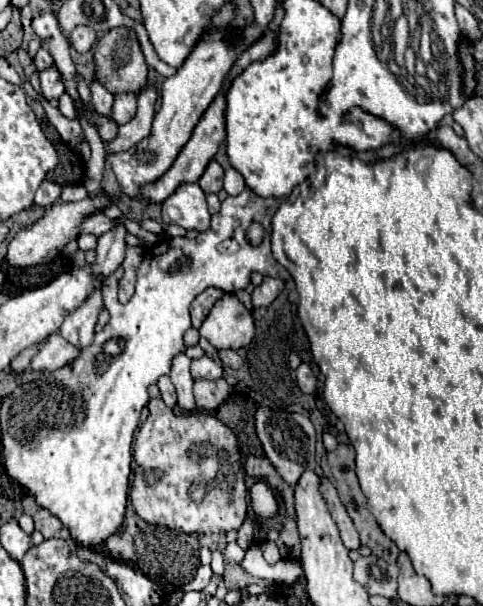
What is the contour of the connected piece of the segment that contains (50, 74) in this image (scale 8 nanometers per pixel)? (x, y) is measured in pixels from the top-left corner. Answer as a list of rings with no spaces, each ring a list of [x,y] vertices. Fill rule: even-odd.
[[[55,67],[41,71],[39,77],[41,77],[41,91],[43,91],[43,97],[47,101],[59,99],[65,93],[65,85],[63,85],[61,75],[59,75],[59,71]]]

